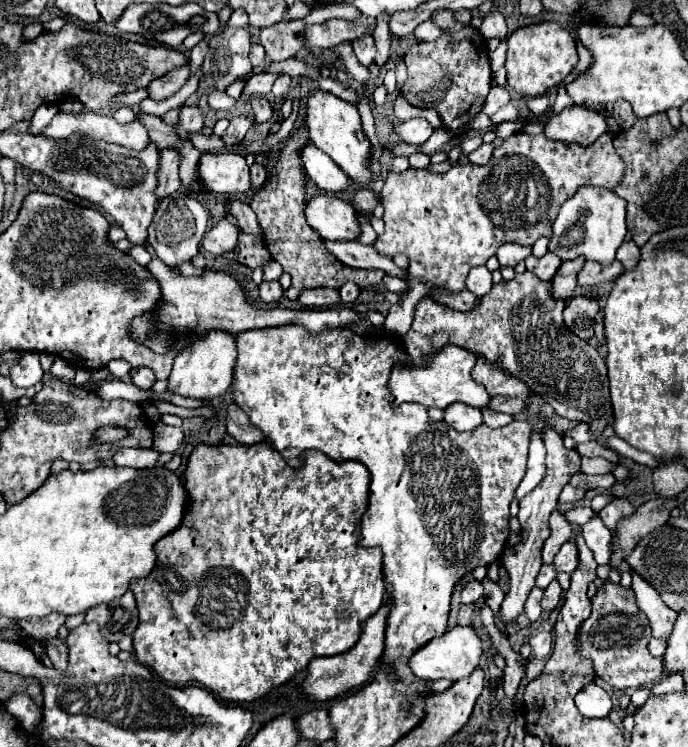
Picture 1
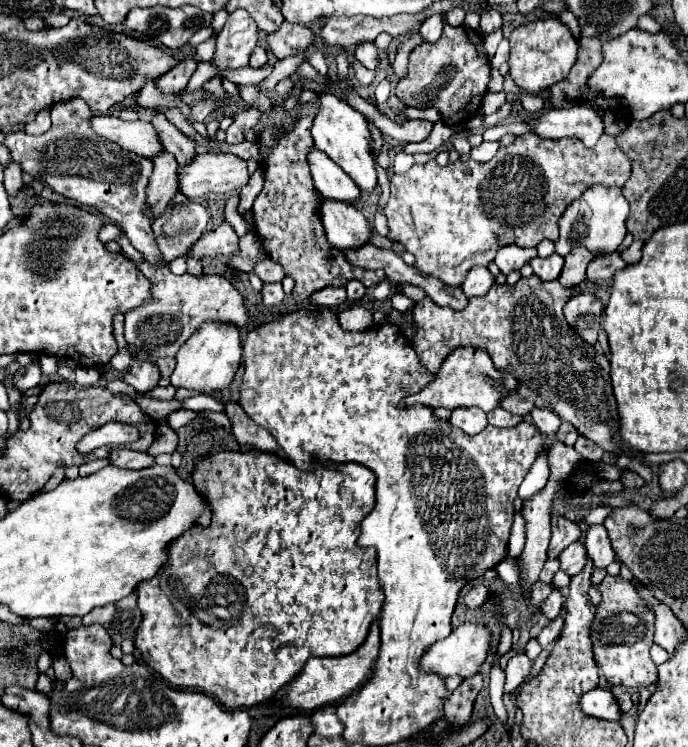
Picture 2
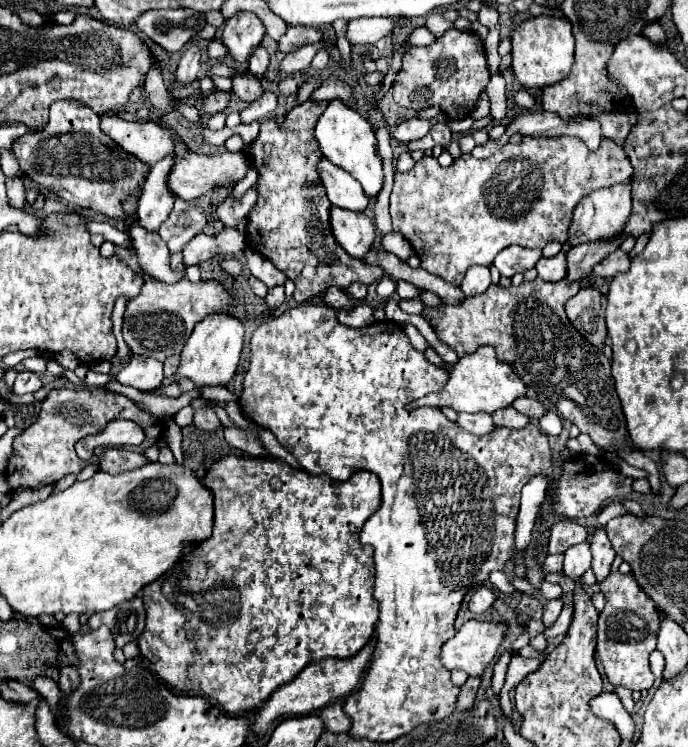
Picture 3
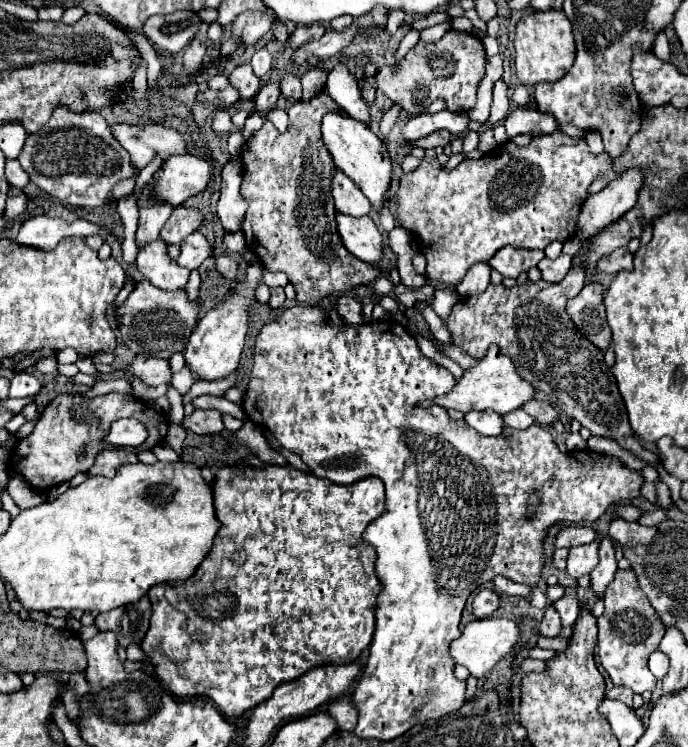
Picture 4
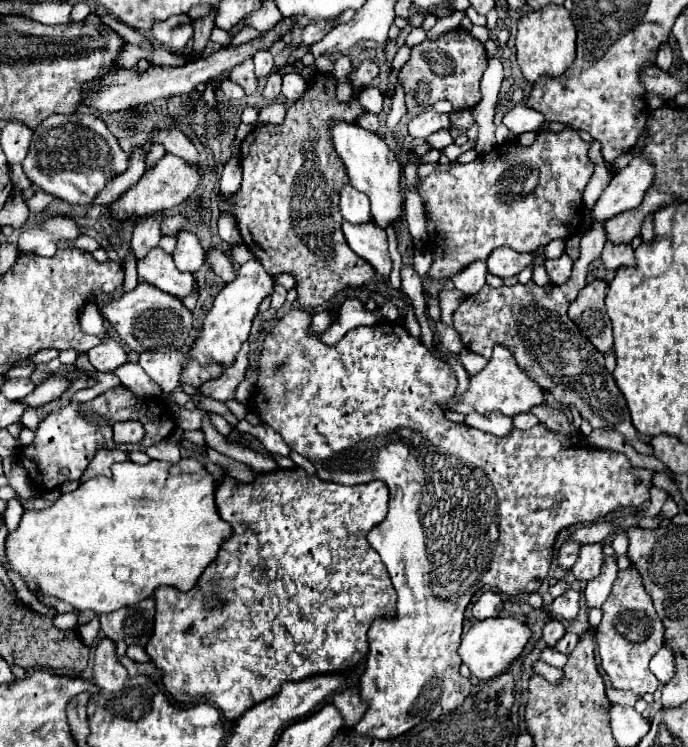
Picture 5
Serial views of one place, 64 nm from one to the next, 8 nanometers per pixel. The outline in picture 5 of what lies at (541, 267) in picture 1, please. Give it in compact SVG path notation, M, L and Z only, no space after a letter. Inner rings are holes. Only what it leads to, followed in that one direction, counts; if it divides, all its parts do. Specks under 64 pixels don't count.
M562 254L560 258L556 260L546 260L544 262L544 268L548 272L548 278L552 284L564 284L570 276L570 270L572 270L572 260L568 254Z

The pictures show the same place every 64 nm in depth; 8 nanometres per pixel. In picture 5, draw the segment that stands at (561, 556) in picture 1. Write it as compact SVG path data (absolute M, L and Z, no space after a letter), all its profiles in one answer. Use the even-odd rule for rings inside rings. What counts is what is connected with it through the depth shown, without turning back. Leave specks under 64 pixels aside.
M600 542L582 546L578 552L578 560L572 566L572 574L578 580L592 580L594 576L598 576L602 560L604 560L604 556L602 556L602 544Z

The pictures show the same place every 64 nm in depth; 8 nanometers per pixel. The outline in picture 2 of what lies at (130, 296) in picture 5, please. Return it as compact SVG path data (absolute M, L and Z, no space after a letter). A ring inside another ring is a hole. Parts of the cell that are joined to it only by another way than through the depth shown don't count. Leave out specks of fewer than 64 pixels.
M142 262L138 268L152 282L152 300L126 314L124 336L128 344L142 348L156 358L176 356L178 348L204 322L226 322L226 324L234 324L240 330L250 330L254 326L260 326L264 322L272 322L284 316L284 314L276 314L276 316L264 316L260 320L254 320L248 314L248 308L244 306L242 294L224 276L216 276L216 274L174 276L168 264L162 266L162 264L148 264L148 262Z

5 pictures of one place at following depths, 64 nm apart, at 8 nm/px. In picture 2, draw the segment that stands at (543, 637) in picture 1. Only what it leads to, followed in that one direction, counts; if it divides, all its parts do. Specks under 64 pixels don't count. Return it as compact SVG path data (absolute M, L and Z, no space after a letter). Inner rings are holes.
M562 614L558 616L558 618L554 618L538 636L536 636L536 640L538 640L538 644L540 644L540 648L542 650L546 650L556 638L558 638L558 634L560 634L560 630L562 630Z

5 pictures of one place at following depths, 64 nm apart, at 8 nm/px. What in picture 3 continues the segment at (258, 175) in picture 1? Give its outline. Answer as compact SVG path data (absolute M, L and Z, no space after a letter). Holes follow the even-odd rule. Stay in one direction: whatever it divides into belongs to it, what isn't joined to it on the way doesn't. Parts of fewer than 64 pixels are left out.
M254 184L240 198L240 202L230 202L228 196L218 205L216 213L218 218L223 222L224 226L236 228L237 225L248 217L250 210L253 208L257 200L256 185Z

